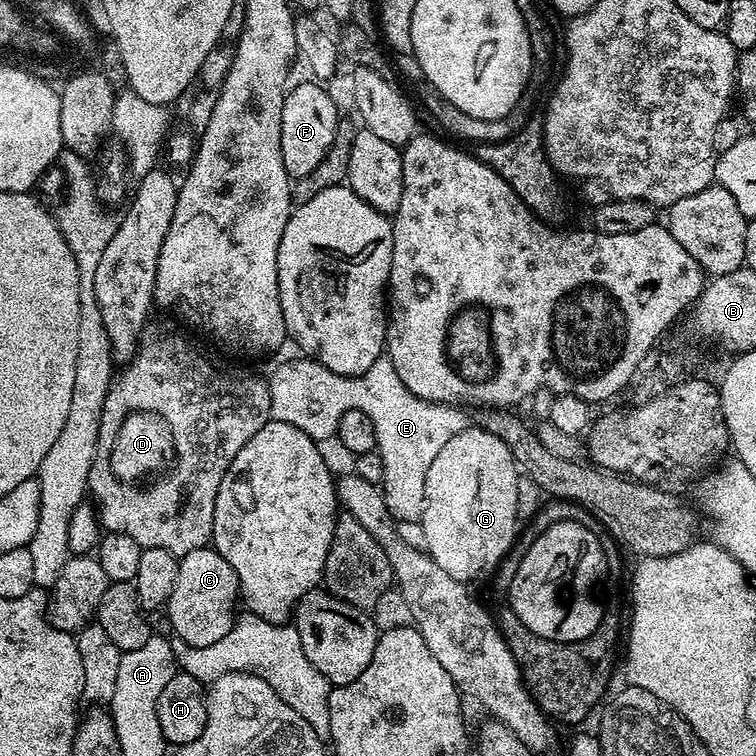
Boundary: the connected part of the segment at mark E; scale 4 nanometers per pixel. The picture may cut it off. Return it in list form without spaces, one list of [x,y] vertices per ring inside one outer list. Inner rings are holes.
[[[387,354],[379,356],[360,376],[334,374],[326,366],[311,358],[288,360],[267,377],[270,390],[271,419],[298,426],[311,440],[325,442],[336,435],[336,427],[346,410],[362,410],[374,424],[376,449],[382,457],[384,480],[382,491],[386,506],[396,521],[420,521],[426,498],[426,470],[441,452],[442,446],[470,427],[463,407],[451,404],[432,404],[410,394],[394,370],[394,362]]]

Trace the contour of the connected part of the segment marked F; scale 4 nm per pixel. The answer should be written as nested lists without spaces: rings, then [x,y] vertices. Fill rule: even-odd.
[[[320,82],[298,85],[285,91],[282,106],[282,166],[293,181],[301,180],[326,158],[332,148],[342,112],[330,98],[327,87]]]

